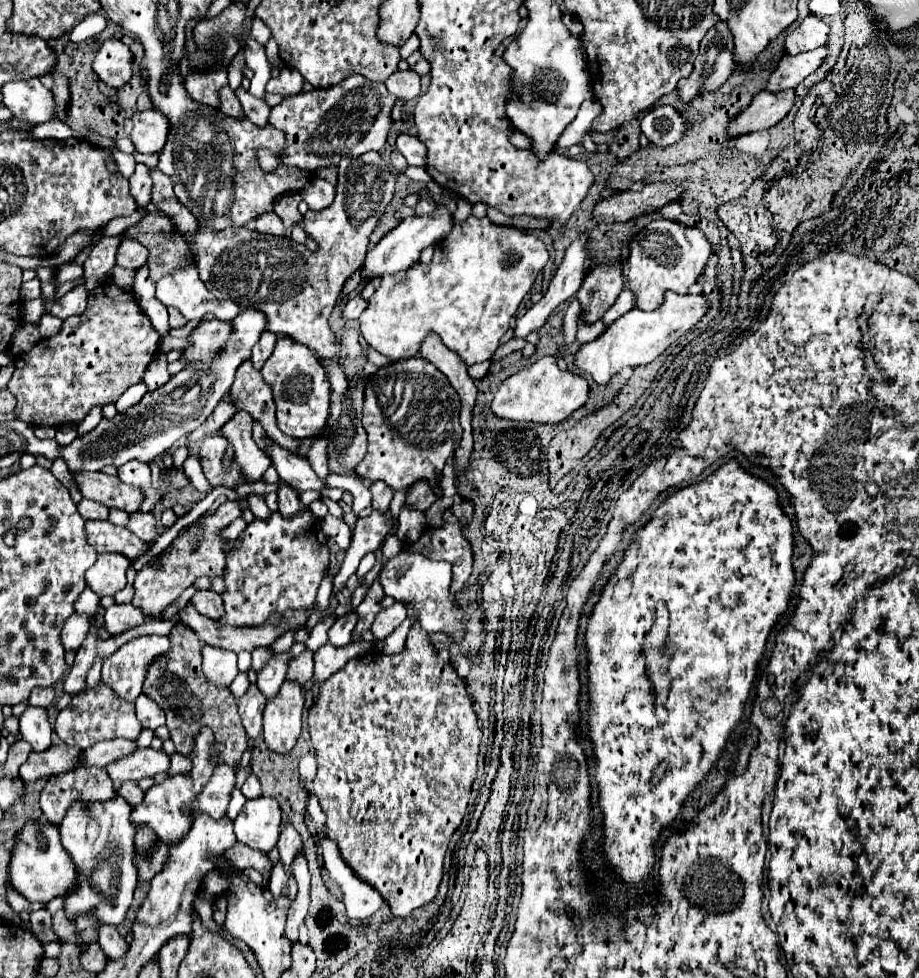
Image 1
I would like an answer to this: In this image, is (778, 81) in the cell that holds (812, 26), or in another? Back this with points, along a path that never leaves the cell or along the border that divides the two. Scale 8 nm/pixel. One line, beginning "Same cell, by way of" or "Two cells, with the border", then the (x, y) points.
Two cells, with the border (786, 53), (790, 55), (797, 55), (802, 54), (803, 52), (816, 50), (817, 48), (826, 45)

